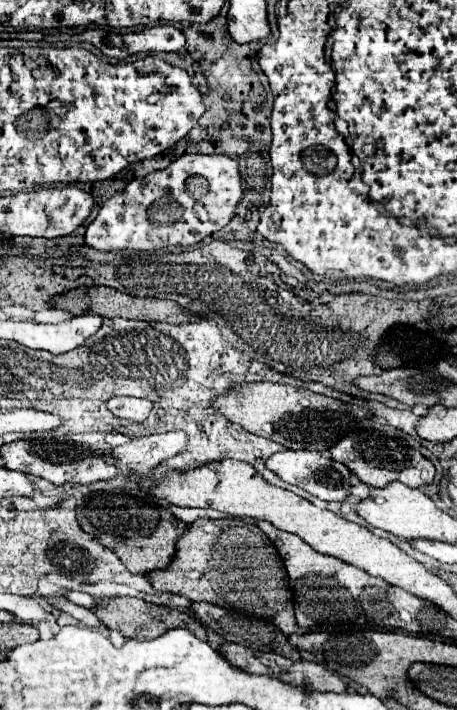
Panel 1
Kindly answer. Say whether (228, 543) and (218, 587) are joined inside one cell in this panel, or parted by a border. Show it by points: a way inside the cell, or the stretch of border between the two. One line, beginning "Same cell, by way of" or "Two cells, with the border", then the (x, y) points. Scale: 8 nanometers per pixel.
Same cell, by way of (224, 566)

